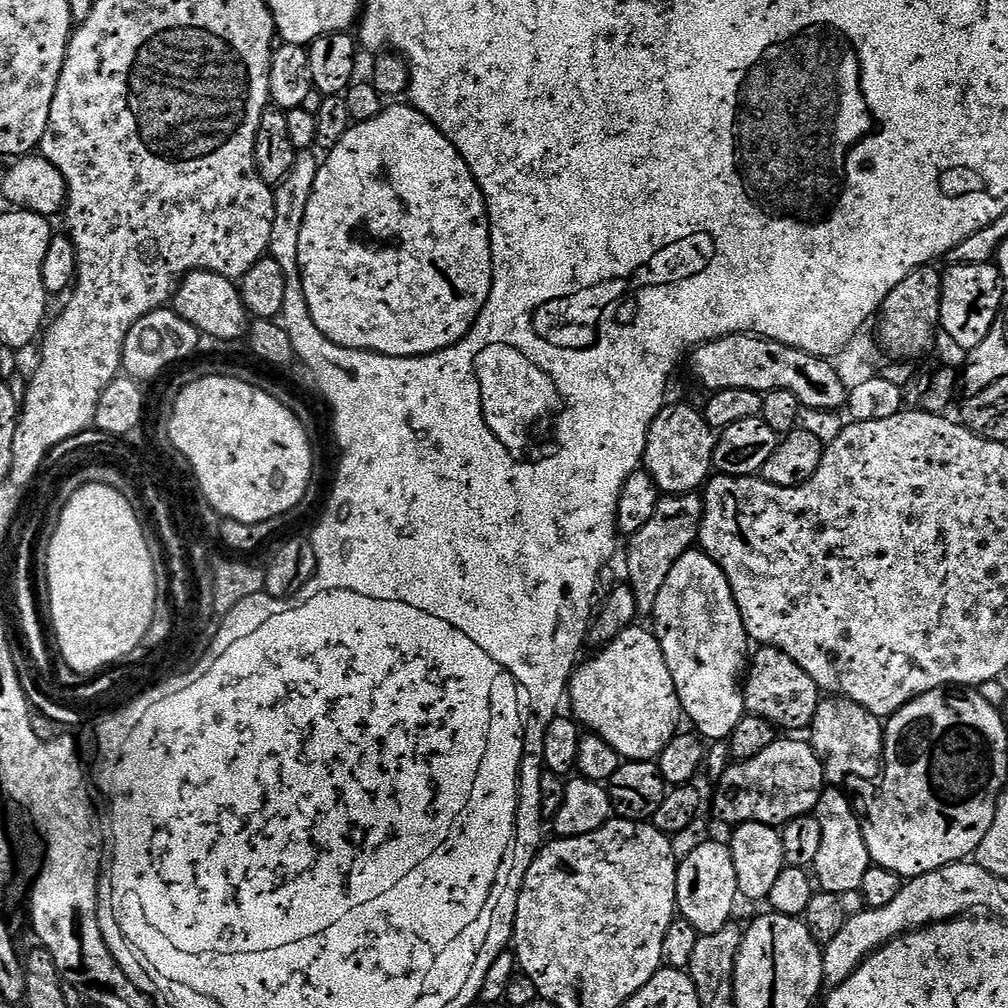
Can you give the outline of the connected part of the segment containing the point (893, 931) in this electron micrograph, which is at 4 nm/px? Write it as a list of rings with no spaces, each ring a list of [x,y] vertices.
[[[960,861],[931,871],[930,874],[913,877],[901,888],[900,894],[890,904],[878,908],[866,908],[864,912],[849,915],[842,931],[837,938],[825,945],[824,953],[824,978],[825,983],[837,987],[849,979],[864,963],[867,956],[872,955],[892,939],[904,935],[904,926],[920,922],[922,910],[920,900],[936,900],[936,898],[952,898],[952,887],[960,886],[972,888],[981,896],[992,892],[994,874],[977,864],[975,861]]]

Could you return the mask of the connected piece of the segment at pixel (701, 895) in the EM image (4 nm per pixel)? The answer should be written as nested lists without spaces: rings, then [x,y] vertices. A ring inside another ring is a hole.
[[[708,840],[700,844],[688,857],[679,861],[676,869],[676,906],[681,917],[696,927],[700,934],[709,936],[718,930],[729,927],[732,911],[740,896],[738,874],[735,870],[731,847],[727,843],[719,844]]]

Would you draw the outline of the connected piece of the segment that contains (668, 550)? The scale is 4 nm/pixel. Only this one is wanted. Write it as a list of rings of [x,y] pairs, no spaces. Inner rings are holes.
[[[665,495],[658,502],[654,518],[638,530],[627,541],[628,543],[628,576],[632,592],[636,595],[636,611],[641,617],[651,617],[656,611],[658,596],[670,570],[682,554],[693,551],[700,538],[700,523],[704,517],[704,502],[699,495],[682,496]],[[632,579],[632,580],[631,580]]]

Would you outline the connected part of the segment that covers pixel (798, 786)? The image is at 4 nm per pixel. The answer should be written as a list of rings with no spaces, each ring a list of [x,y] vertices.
[[[778,738],[766,750],[762,750],[752,760],[741,760],[727,767],[724,776],[718,780],[720,790],[716,794],[716,808],[732,823],[732,826],[758,822],[773,826],[785,826],[799,816],[817,811],[820,796],[826,789],[824,763],[820,755],[807,739],[784,740]]]

